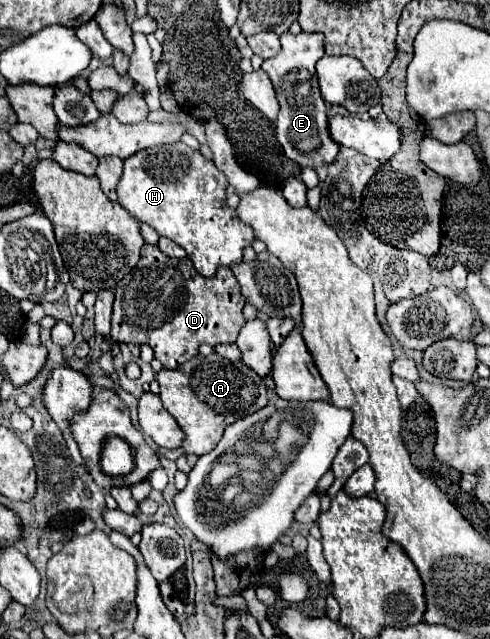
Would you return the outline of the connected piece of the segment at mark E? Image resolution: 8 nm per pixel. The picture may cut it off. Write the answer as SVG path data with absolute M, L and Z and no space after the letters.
M299 33L281 35L281 51L263 61L261 69L269 75L275 85L275 93L281 105L277 117L277 141L283 147L285 155L299 163L301 167L317 169L321 165L329 165L335 161L339 145L331 141L327 133L327 115L325 103L319 93L315 61L323 57L323 33Z

